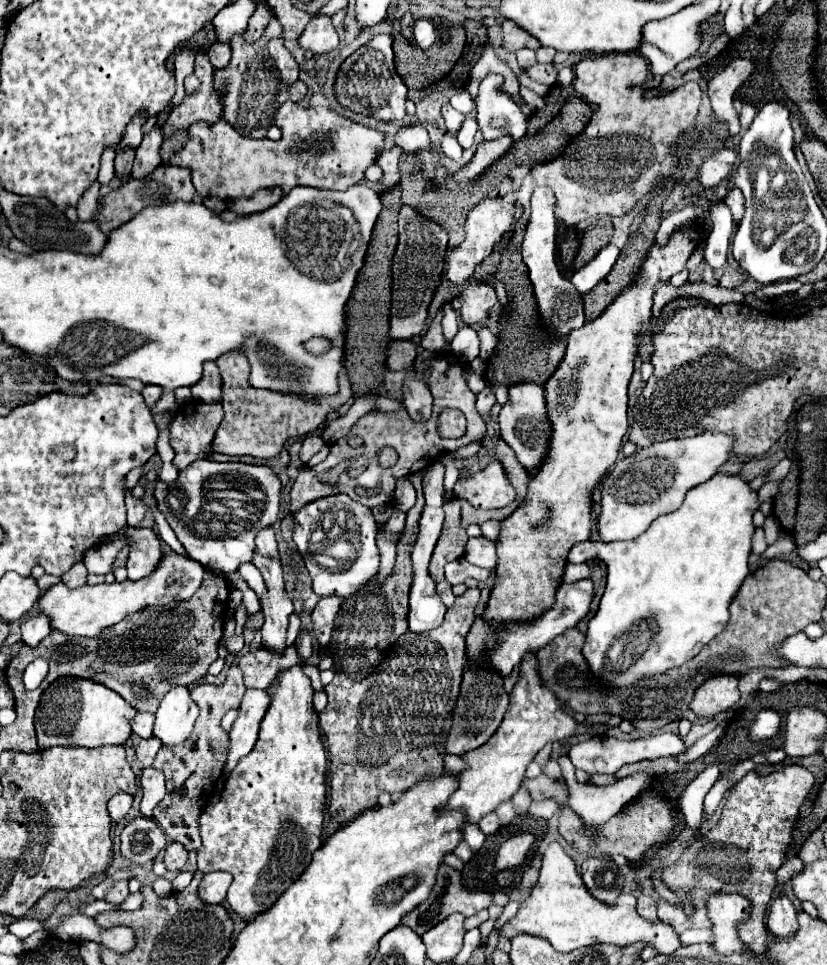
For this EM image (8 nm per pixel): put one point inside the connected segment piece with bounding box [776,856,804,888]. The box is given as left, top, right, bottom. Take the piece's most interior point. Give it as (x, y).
(792, 866)

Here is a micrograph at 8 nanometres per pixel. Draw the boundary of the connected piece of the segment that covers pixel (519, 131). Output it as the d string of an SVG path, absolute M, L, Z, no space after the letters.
M490 74L480 82L476 100L476 122L484 140L496 140L500 136L512 136L520 140L528 132L528 116L524 116L514 100L500 88L504 78Z

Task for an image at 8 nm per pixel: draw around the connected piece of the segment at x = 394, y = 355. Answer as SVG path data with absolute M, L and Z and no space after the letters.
M394 340L390 342L388 352L388 368L394 370L408 370L416 358L416 344L412 340Z

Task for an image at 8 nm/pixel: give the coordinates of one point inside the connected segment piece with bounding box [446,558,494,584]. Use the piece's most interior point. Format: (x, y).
(456, 572)

